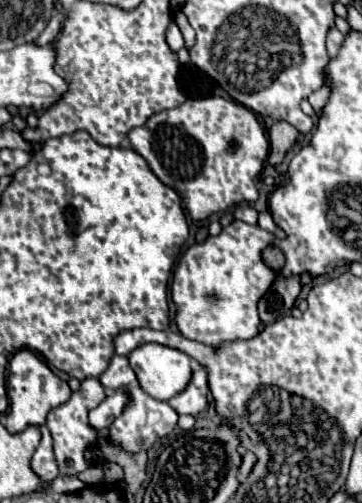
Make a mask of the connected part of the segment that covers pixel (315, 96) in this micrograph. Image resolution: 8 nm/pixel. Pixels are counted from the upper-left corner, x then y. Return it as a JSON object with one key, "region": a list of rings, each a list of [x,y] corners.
{"region":[[[327,83],[327,85],[323,87],[323,91],[313,91],[313,93],[307,97],[309,103],[311,103],[311,107],[313,107],[313,119],[317,119],[319,113],[321,113],[321,109],[325,107],[325,103],[327,103],[327,99],[329,99],[329,89],[331,89],[331,85]]]}

